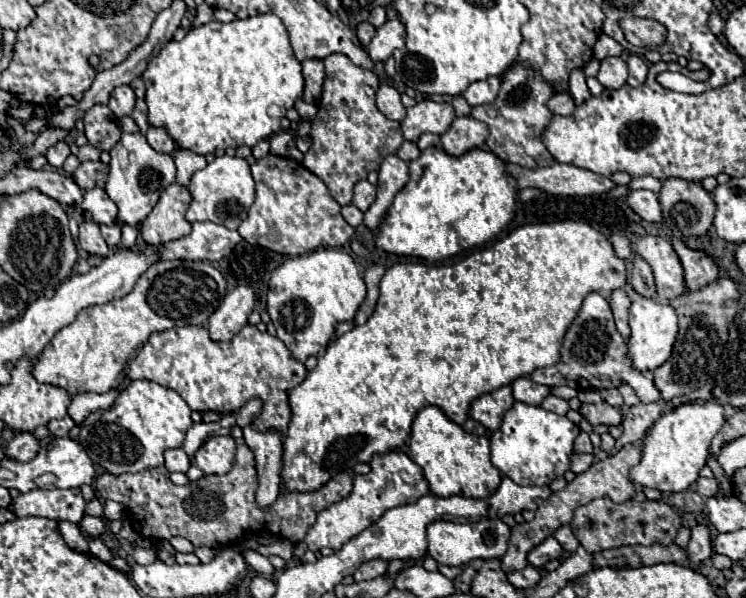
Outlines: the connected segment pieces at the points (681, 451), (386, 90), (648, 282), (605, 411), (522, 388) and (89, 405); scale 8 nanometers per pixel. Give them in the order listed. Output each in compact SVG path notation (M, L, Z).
M696 400L696 402L680 404L676 408L666 410L666 414L662 414L662 418L658 418L658 422L654 422L654 426L650 426L650 430L646 432L646 436L642 440L642 460L638 466L634 466L630 470L632 482L642 488L656 488L660 492L686 490L690 484L694 484L698 480L698 472L704 468L706 458L708 458L710 442L722 426L724 426L724 406L718 400L706 400L706 402Z
M382 84L378 88L376 104L378 104L378 110L390 120L402 120L406 116L406 108L402 106L400 94L390 84Z
M636 256L636 258L634 258L630 284L632 284L632 288L634 288L638 294L642 294L642 296L652 298L652 296L656 294L656 286L654 286L652 270L650 270L650 266L648 266L640 256Z
M602 402L602 404L582 404L580 414L582 414L592 426L596 426L596 424L606 424L606 426L616 424L616 426L618 426L618 424L622 422L620 410L614 408L614 406L610 406L610 404L606 404L606 402Z
M524 376L524 378L516 378L512 382L512 388L514 388L514 398L518 402L524 402L524 404L534 404L538 406L552 390L544 384L536 384L532 378Z
M110 390L106 394L94 394L94 392L82 392L82 394L76 394L72 398L72 404L68 406L68 416L80 424L90 412L94 410L106 410L112 406L112 402L116 400L118 396L118 390Z

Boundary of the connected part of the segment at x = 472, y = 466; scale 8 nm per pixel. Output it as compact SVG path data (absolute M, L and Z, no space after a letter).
M426 406L414 418L410 432L410 454L430 482L432 494L442 498L454 494L466 494L468 498L486 498L502 482L500 470L490 462L488 438L468 434L464 428L452 422L438 406Z

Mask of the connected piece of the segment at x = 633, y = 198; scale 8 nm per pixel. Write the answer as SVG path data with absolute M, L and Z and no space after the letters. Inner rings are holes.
M632 190L628 196L628 204L646 222L660 222L662 220L662 208L660 208L658 196L650 190Z

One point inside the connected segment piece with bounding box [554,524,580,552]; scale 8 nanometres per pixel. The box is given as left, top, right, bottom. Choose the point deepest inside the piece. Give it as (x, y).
(564, 535)

